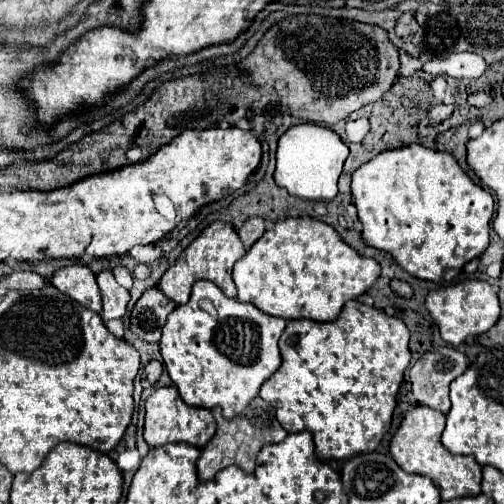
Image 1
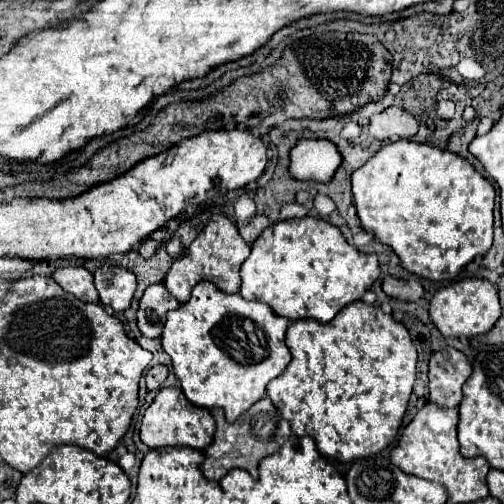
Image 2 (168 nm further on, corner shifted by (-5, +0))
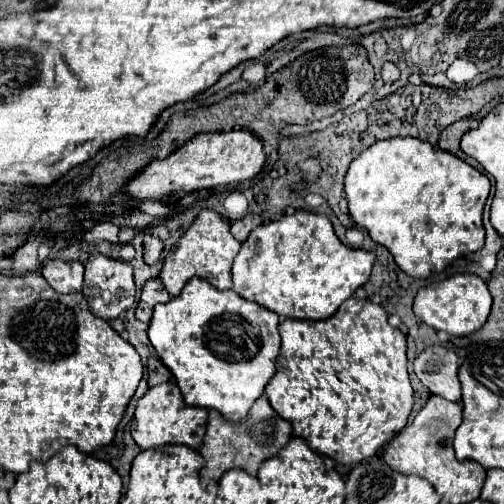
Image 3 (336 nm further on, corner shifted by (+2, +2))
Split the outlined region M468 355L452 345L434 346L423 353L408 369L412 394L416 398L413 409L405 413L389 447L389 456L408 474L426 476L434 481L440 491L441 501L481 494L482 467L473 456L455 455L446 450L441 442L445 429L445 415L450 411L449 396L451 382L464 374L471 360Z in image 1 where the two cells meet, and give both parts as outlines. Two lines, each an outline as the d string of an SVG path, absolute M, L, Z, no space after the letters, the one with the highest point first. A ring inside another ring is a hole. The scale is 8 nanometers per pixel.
M452 345L434 346L433 349L423 353L420 359L408 369L410 374L409 387L412 387L412 394L416 398L415 404L428 406L428 408L438 410L438 412L446 415L451 407L449 396L451 382L464 374L471 364L471 360L467 356L463 351L456 350Z
M414 404L413 409L405 413L400 427L396 430L389 447L389 456L408 474L426 476L434 481L440 491L441 501L455 500L455 498L478 496L481 494L482 467L473 456L455 455L446 450L441 442L445 429L445 415L428 406Z

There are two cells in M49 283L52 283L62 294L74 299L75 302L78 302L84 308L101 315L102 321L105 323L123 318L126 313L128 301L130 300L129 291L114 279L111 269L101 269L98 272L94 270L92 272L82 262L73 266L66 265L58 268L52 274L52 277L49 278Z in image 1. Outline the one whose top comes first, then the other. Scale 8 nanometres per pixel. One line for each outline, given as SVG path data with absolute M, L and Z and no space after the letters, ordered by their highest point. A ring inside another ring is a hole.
M82 262L73 266L66 265L52 274L49 283L84 308L101 315L103 305L100 287L96 280L96 270L92 272Z
M111 269L98 270L96 280L100 287L103 305L102 321L108 323L108 321L123 318L130 300L129 291L114 279Z

